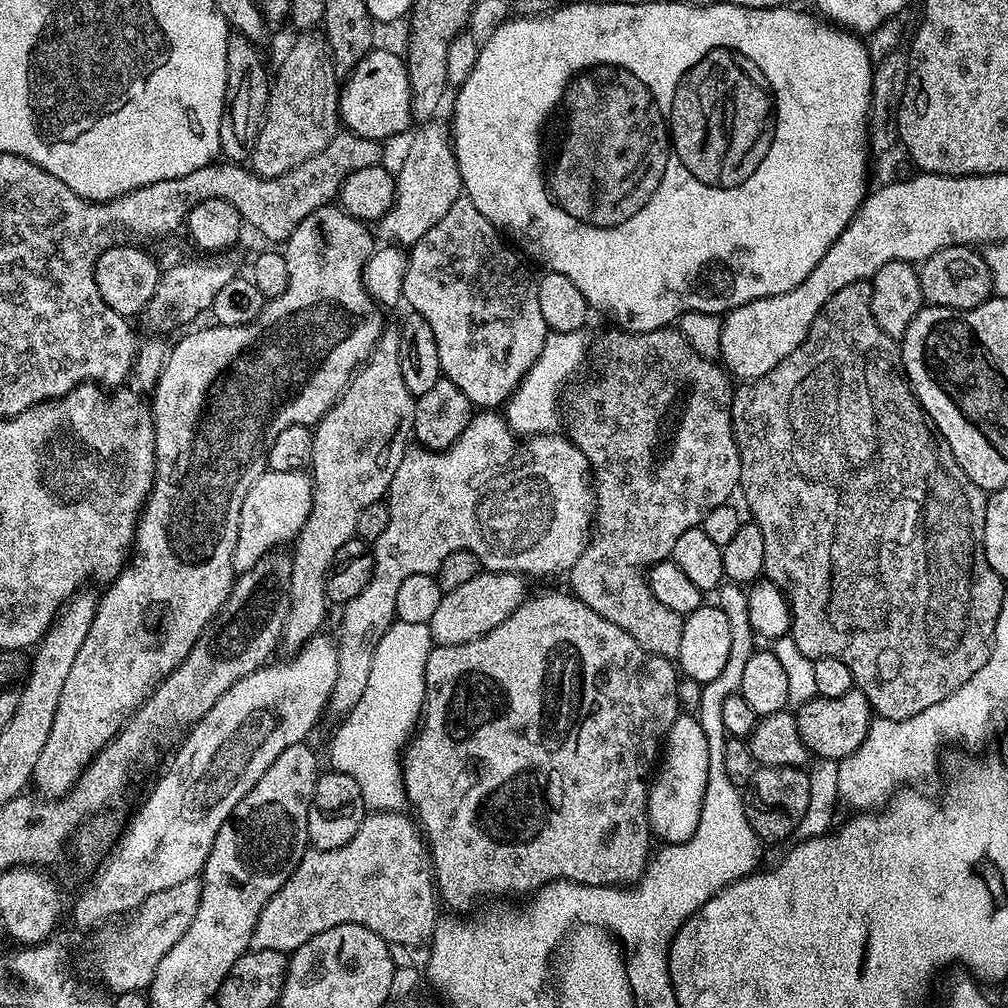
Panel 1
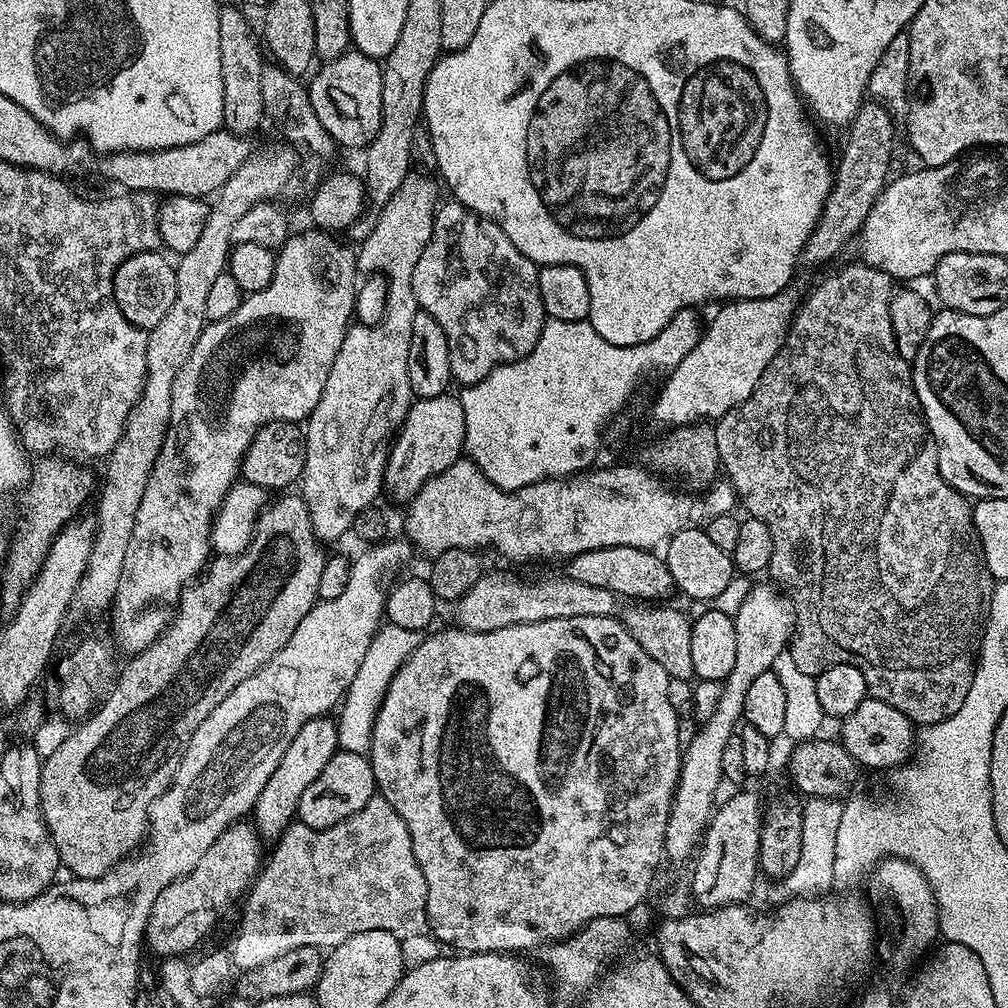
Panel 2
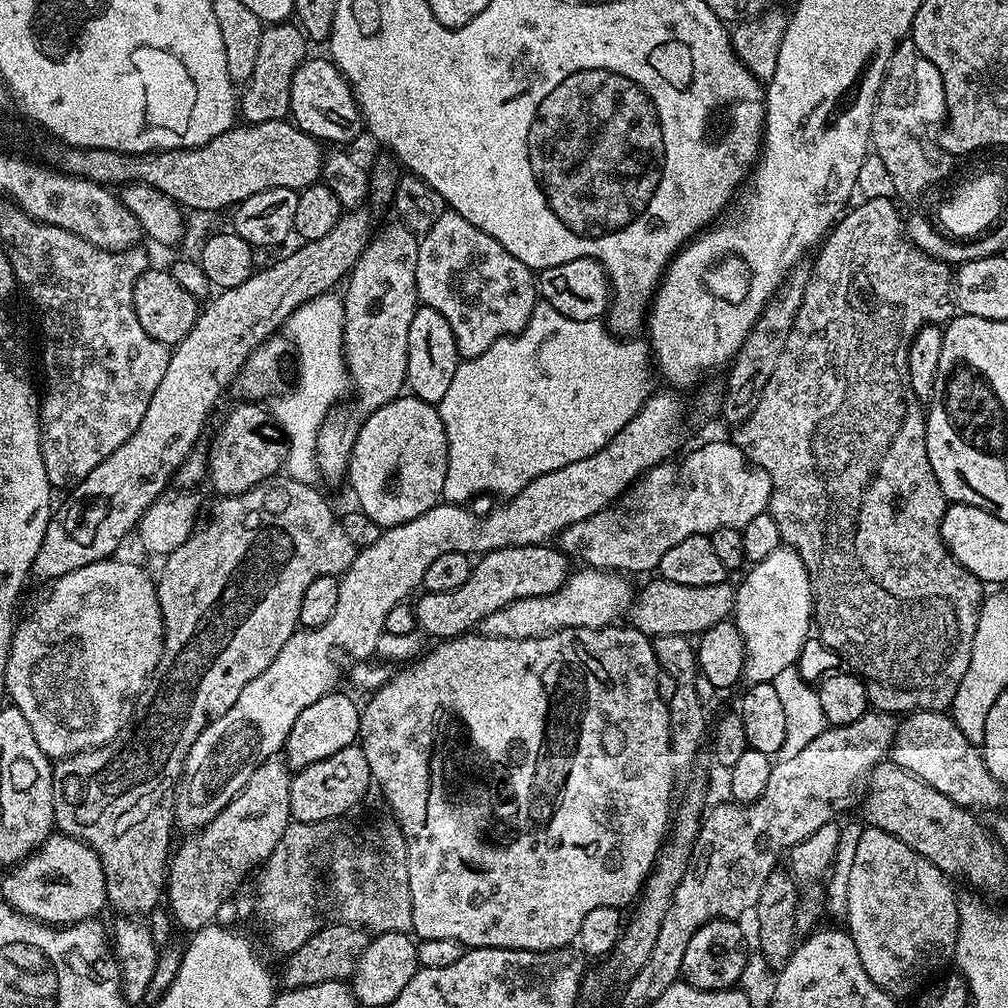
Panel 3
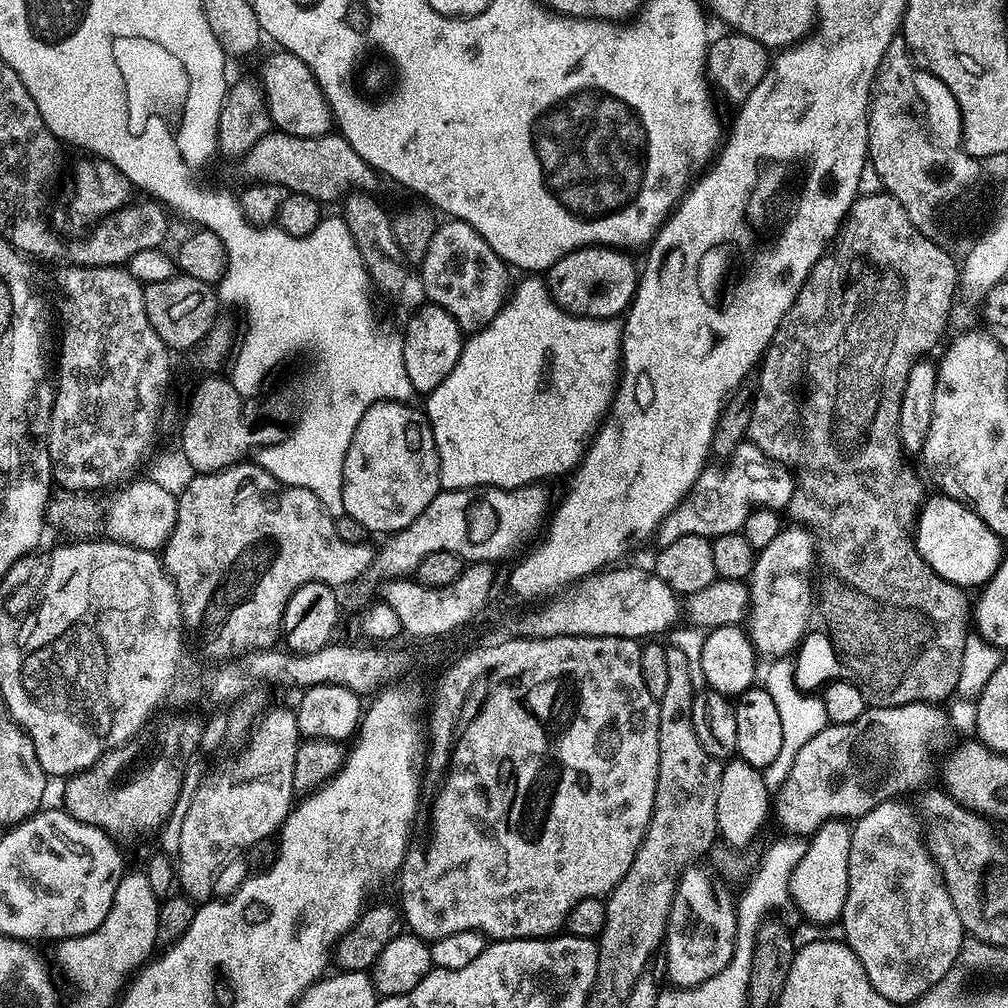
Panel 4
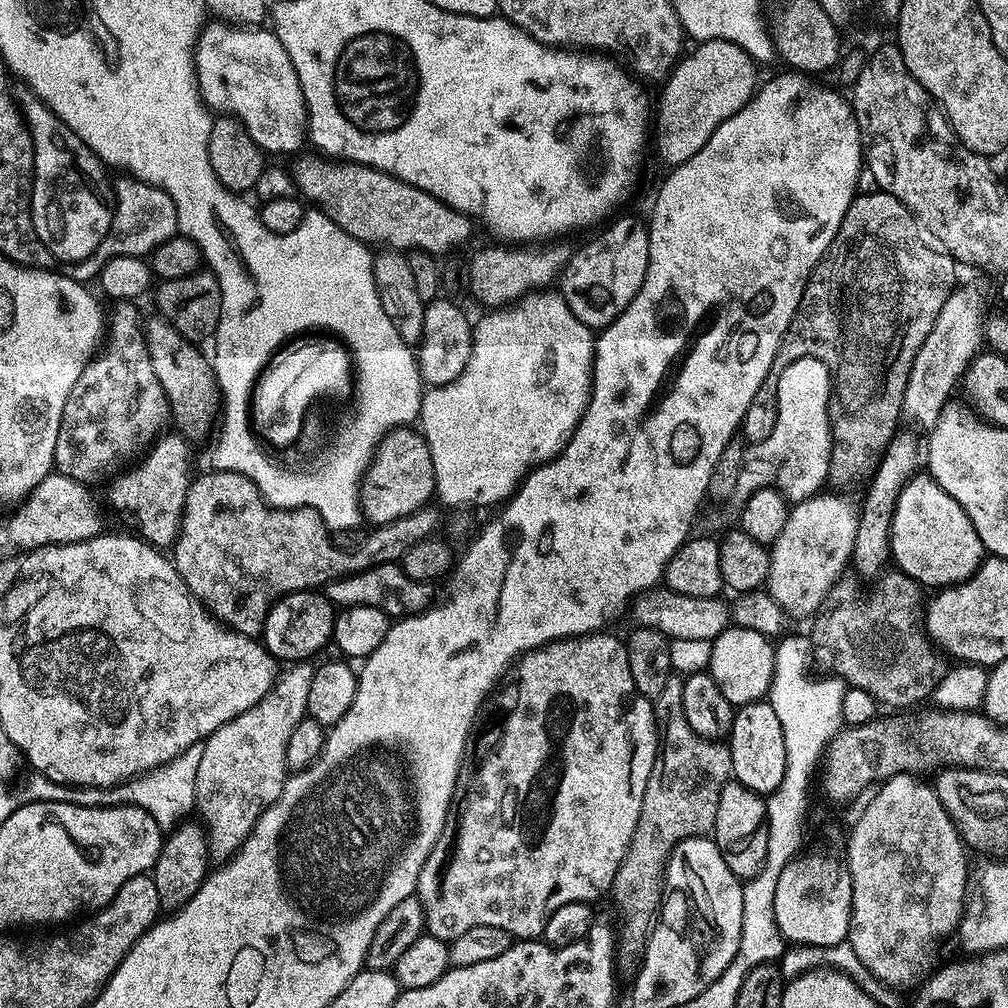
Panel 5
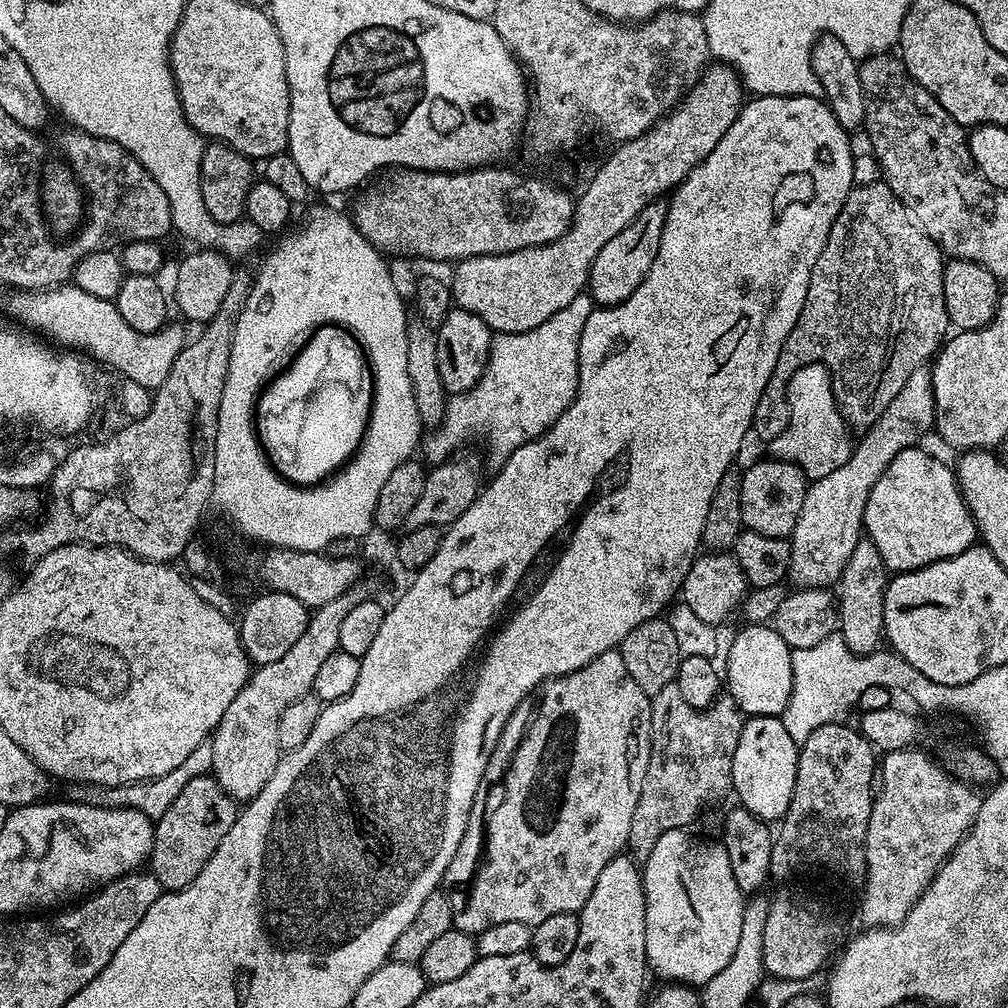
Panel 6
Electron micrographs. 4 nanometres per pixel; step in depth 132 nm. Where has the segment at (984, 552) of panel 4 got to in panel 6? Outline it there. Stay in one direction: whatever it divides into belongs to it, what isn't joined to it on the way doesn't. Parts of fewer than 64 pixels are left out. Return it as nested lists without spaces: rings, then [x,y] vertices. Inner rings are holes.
[[[913,446],[897,454],[890,466],[886,466],[882,478],[874,482],[870,498],[866,502],[864,532],[867,539],[872,540],[874,546],[878,546],[878,554],[882,554],[882,562],[892,574],[913,572],[939,560],[948,560],[973,547],[978,540],[976,522],[968,510],[964,495],[960,493],[955,471],[922,449],[923,447]]]

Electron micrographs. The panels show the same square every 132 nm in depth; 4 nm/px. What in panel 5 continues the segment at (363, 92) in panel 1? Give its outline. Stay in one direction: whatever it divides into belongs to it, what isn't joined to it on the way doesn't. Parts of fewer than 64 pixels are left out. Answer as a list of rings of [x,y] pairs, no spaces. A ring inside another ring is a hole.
[[[216,22],[220,24],[205,23],[200,29],[200,37],[196,39],[194,49],[194,59],[196,62],[196,84],[200,88],[200,99],[213,113],[223,114],[232,117],[233,120],[239,120],[240,125],[254,138],[254,142],[265,153],[271,152],[296,152],[303,144],[306,144],[306,133],[308,131],[308,107],[302,94],[302,86],[298,82],[298,74],[294,70],[294,62],[290,62],[290,54],[282,46],[282,42],[277,38],[275,31],[269,30],[264,26],[237,26],[232,22]]]

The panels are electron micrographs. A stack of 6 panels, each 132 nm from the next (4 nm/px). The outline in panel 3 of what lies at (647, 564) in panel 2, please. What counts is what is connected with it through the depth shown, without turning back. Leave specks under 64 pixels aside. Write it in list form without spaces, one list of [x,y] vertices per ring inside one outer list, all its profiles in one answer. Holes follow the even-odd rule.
[[[547,543],[530,546],[512,546],[483,553],[473,563],[470,578],[449,592],[424,592],[420,601],[415,601],[416,627],[425,637],[450,640],[453,636],[471,633],[494,610],[502,610],[515,600],[538,598],[542,594],[554,594],[564,585],[570,575],[569,557],[559,547]]]

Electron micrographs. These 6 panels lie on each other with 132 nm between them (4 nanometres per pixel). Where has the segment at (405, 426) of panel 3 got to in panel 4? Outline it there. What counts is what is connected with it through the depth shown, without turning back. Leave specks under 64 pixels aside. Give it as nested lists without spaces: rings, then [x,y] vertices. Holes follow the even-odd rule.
[[[383,400],[372,406],[370,410],[362,416],[362,422],[358,424],[358,430],[354,432],[350,450],[346,452],[344,477],[342,478],[342,506],[344,507],[344,515],[354,518],[354,522],[362,522],[362,526],[369,534],[376,534],[376,532],[385,532],[385,534],[401,532],[406,526],[410,526],[410,522],[414,522],[414,518],[418,518],[418,514],[422,514],[422,510],[426,510],[426,506],[430,506],[430,502],[434,502],[436,495],[442,491],[440,486],[438,450],[436,449],[436,443],[434,442],[432,427],[430,426],[427,415],[425,415],[421,409],[419,412],[418,409],[411,408],[410,405],[411,403],[398,400]]]

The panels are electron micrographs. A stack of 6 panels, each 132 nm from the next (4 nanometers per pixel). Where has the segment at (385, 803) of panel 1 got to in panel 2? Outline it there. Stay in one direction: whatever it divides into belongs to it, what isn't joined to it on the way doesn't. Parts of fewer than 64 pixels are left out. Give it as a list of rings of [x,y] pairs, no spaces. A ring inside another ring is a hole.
[[[381,623],[379,630],[370,642],[370,650],[366,650],[366,658],[362,658],[362,666],[358,666],[358,674],[354,674],[354,682],[350,682],[348,691],[339,705],[336,729],[340,748],[346,752],[367,753],[372,745],[372,727],[376,713],[380,711],[380,703],[388,693],[394,674],[414,654],[414,650],[424,640],[425,633],[418,630],[406,630],[403,626]]]

